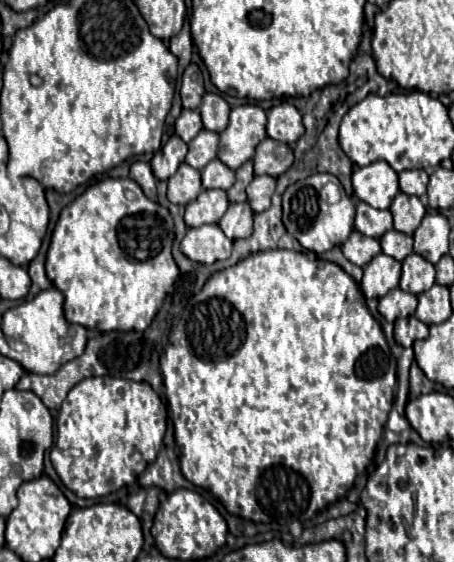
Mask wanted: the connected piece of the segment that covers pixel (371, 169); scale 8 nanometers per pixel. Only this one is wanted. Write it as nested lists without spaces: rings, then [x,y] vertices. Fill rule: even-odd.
[[[383,160],[353,170],[355,196],[377,210],[387,210],[399,194],[397,172]]]

